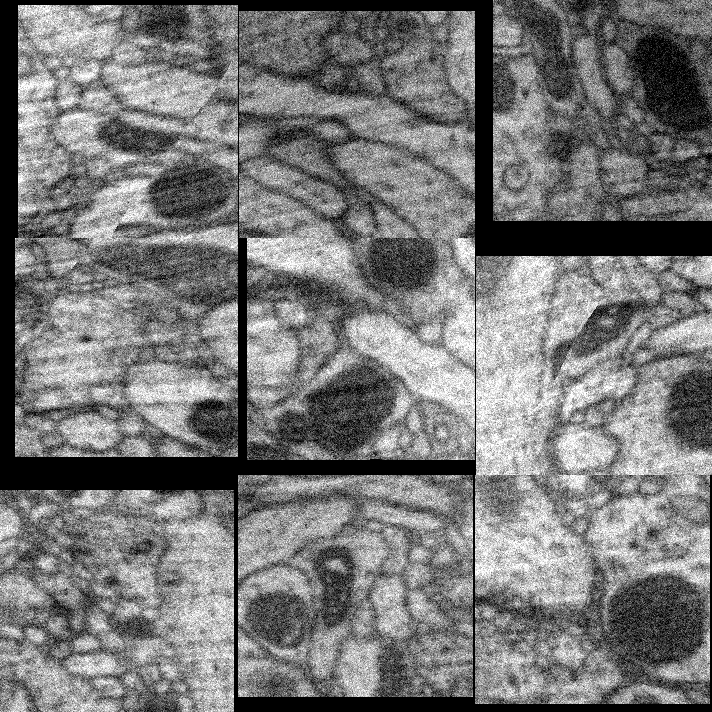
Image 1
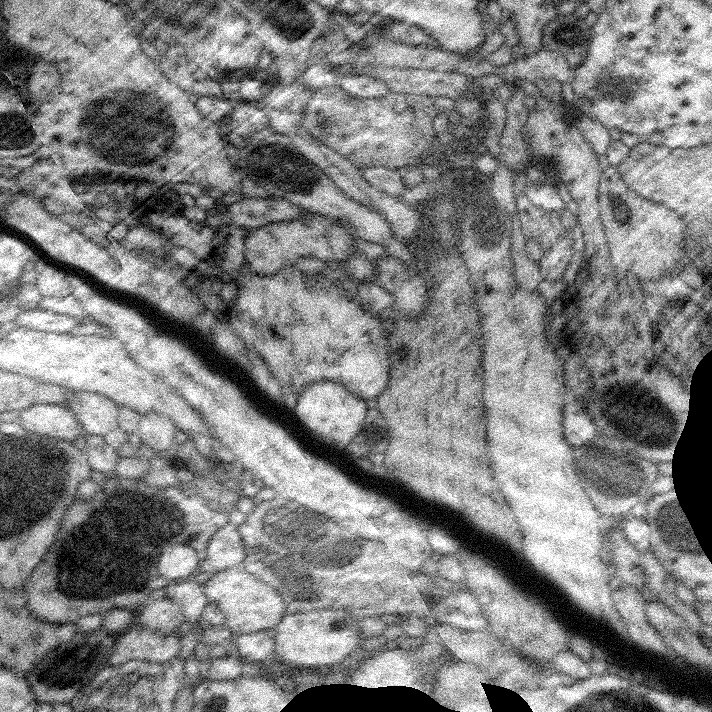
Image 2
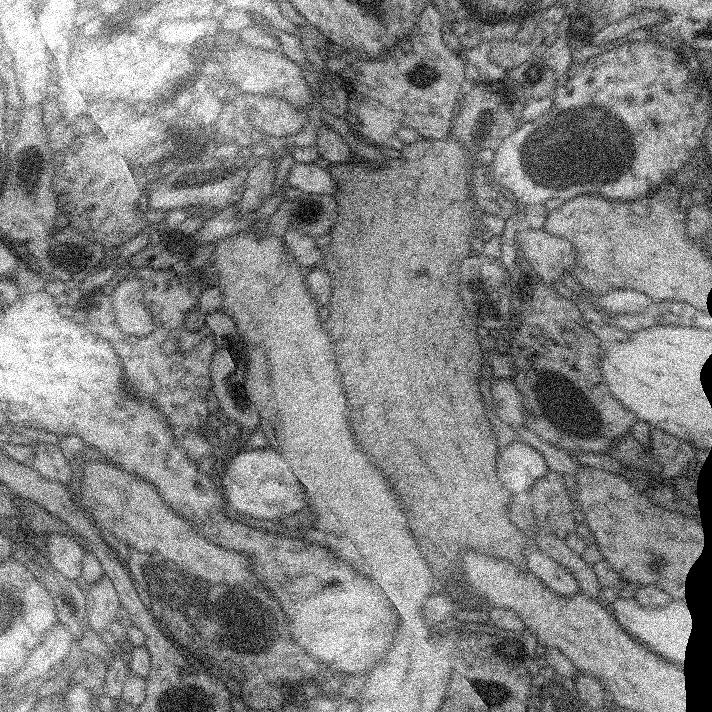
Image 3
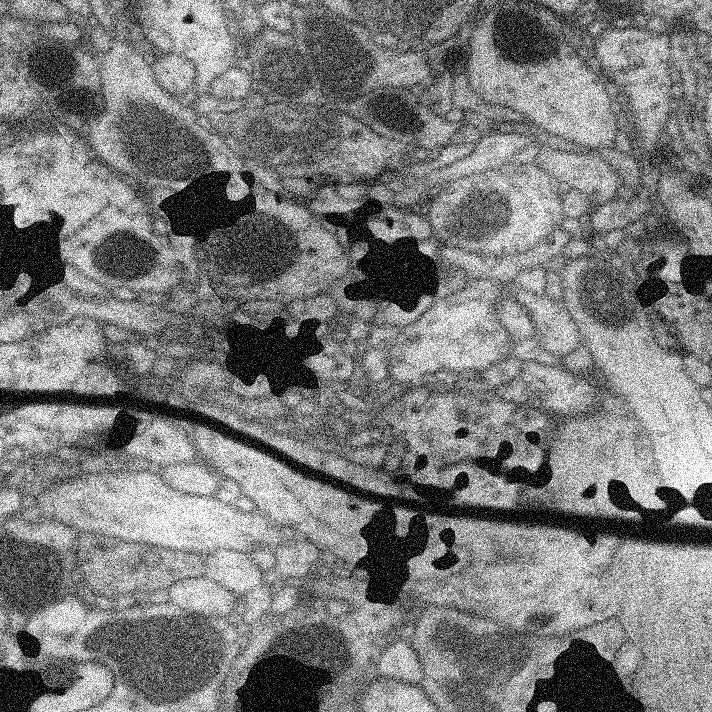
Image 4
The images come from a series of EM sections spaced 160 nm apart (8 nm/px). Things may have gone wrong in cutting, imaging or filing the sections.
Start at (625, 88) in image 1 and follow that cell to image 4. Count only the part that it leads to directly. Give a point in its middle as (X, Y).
(234, 570)

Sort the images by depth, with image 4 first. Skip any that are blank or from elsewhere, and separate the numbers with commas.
4, 2, 3, 1

